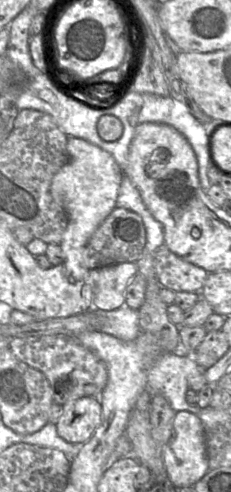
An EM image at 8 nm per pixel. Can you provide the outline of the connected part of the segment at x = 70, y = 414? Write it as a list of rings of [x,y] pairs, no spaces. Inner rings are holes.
[[[81,397],[63,405],[63,412],[56,423],[58,435],[72,444],[84,444],[100,426],[102,420],[102,407],[100,397]]]

